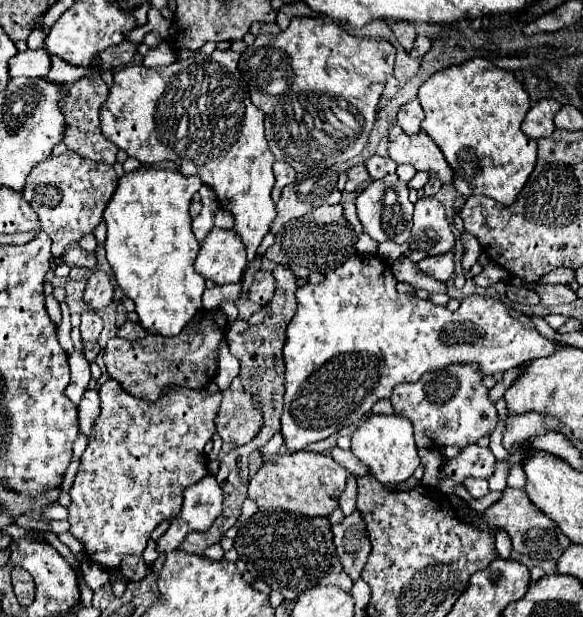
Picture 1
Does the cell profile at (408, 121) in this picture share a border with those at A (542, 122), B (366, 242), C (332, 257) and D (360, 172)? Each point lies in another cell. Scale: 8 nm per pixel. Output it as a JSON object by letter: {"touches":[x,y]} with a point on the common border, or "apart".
{"A":"apart","B":"apart","C":"apart","D":"apart"}

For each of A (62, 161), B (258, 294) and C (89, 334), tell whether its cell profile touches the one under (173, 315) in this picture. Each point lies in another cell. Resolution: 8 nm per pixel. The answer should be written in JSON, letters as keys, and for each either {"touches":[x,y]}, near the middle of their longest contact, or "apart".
{"A":{"touches":[110,199]},"B":"apart","C":"apart"}

